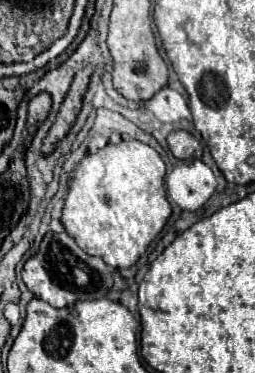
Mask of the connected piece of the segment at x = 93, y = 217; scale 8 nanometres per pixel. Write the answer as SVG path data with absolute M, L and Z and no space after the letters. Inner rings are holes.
M121 140L119 144L107 144L105 148L99 148L97 152L89 152L83 156L83 160L75 166L73 170L73 184L69 186L69 192L67 192L67 198L65 198L65 206L63 206L63 216L61 216L61 224L65 226L65 230L69 232L69 236L75 238L77 246L81 250L85 250L87 254L91 256L99 256L105 260L105 264L113 266L113 268L129 268L137 262L137 258L147 250L147 246L155 240L155 236L163 230L167 218L171 216L171 204L167 202L167 194L165 194L165 162L163 158L159 156L159 152L151 146L147 146L145 142L139 142L139 140Z

